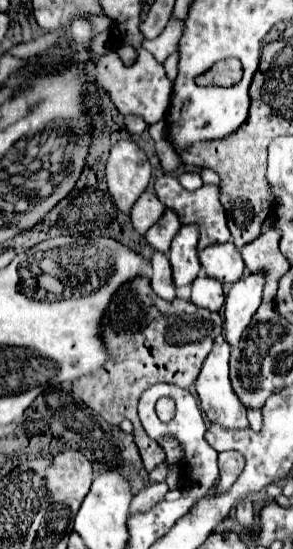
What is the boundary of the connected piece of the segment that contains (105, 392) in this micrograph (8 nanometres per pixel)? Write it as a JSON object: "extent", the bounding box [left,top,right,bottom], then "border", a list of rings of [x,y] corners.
{"extent":[73,276,223,473],"border":[[[145,276],[137,278],[135,282],[129,282],[127,286],[123,286],[119,290],[119,294],[113,298],[111,306],[107,308],[107,314],[101,322],[103,326],[103,340],[107,342],[107,350],[109,350],[109,360],[105,362],[103,370],[99,370],[99,374],[91,374],[87,378],[79,378],[73,382],[73,394],[77,398],[81,398],[93,412],[97,412],[103,420],[107,420],[109,424],[121,424],[123,420],[131,420],[133,434],[137,440],[137,448],[141,452],[143,458],[144,469],[149,473],[157,464],[165,462],[165,454],[161,450],[161,446],[157,446],[155,440],[151,440],[137,416],[137,402],[139,396],[153,384],[157,382],[171,382],[177,384],[181,388],[193,388],[195,378],[199,376],[199,370],[203,366],[203,358],[207,358],[211,346],[213,346],[213,338],[215,338],[215,328],[219,328],[223,324],[223,318],[217,312],[209,312],[209,310],[201,310],[197,308],[193,302],[189,300],[163,300],[159,298],[149,280]]]}

